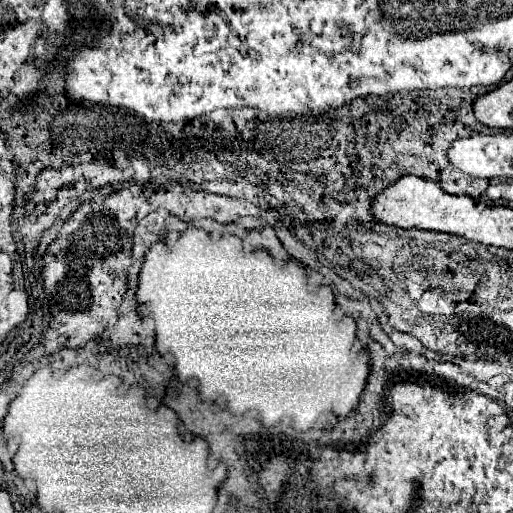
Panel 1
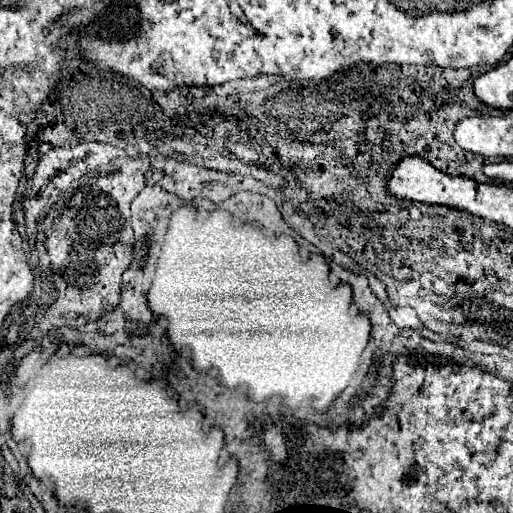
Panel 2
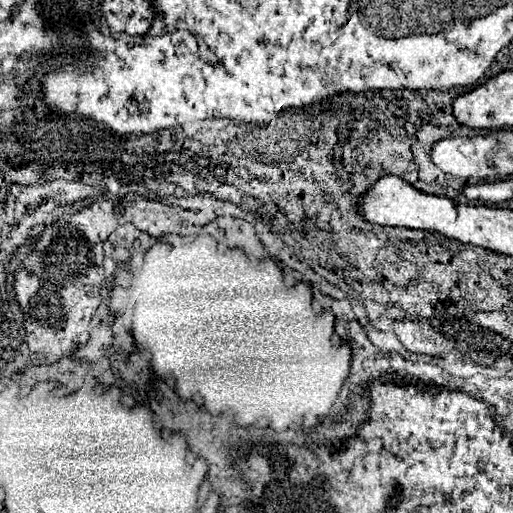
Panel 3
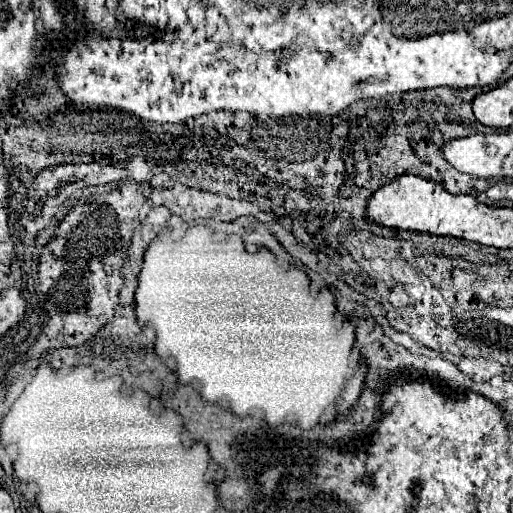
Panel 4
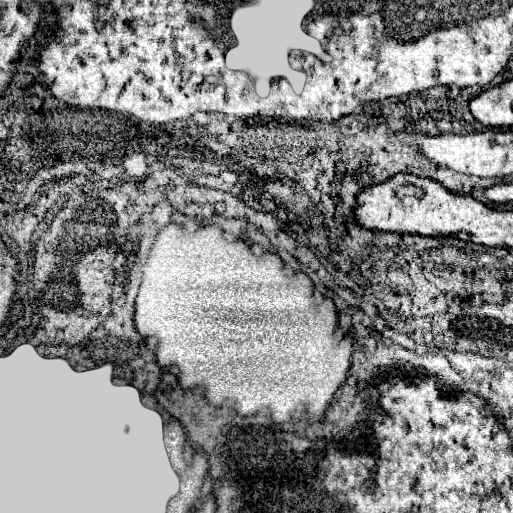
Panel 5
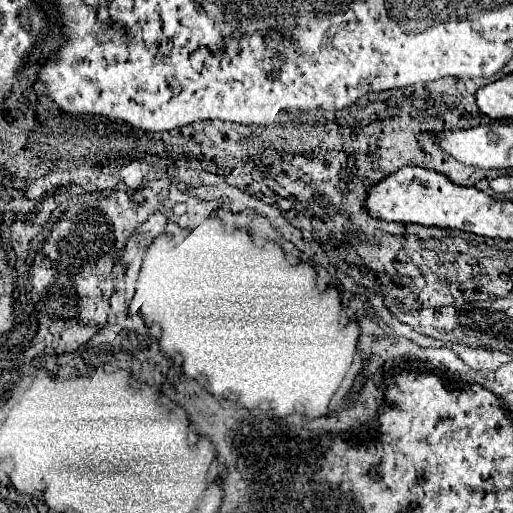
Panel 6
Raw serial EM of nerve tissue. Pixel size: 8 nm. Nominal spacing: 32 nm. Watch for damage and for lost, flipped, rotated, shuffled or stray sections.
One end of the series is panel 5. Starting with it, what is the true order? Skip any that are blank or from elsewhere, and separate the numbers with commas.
5, 6, 4, 1, 3, 2

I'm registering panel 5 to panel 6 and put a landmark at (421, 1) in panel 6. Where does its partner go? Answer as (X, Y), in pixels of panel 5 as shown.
(416, 9)

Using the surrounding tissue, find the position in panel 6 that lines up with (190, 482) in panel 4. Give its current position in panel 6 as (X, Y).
(195, 474)

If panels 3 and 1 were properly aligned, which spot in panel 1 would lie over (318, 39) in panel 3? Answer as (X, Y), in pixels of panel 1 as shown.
(349, 25)

